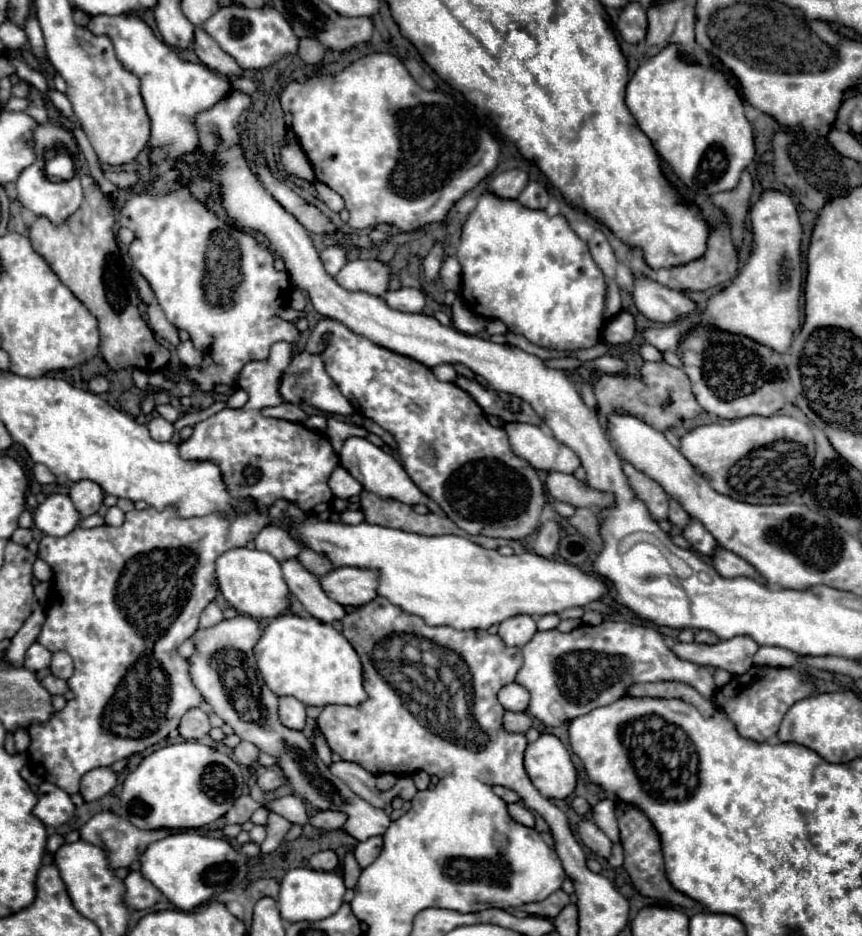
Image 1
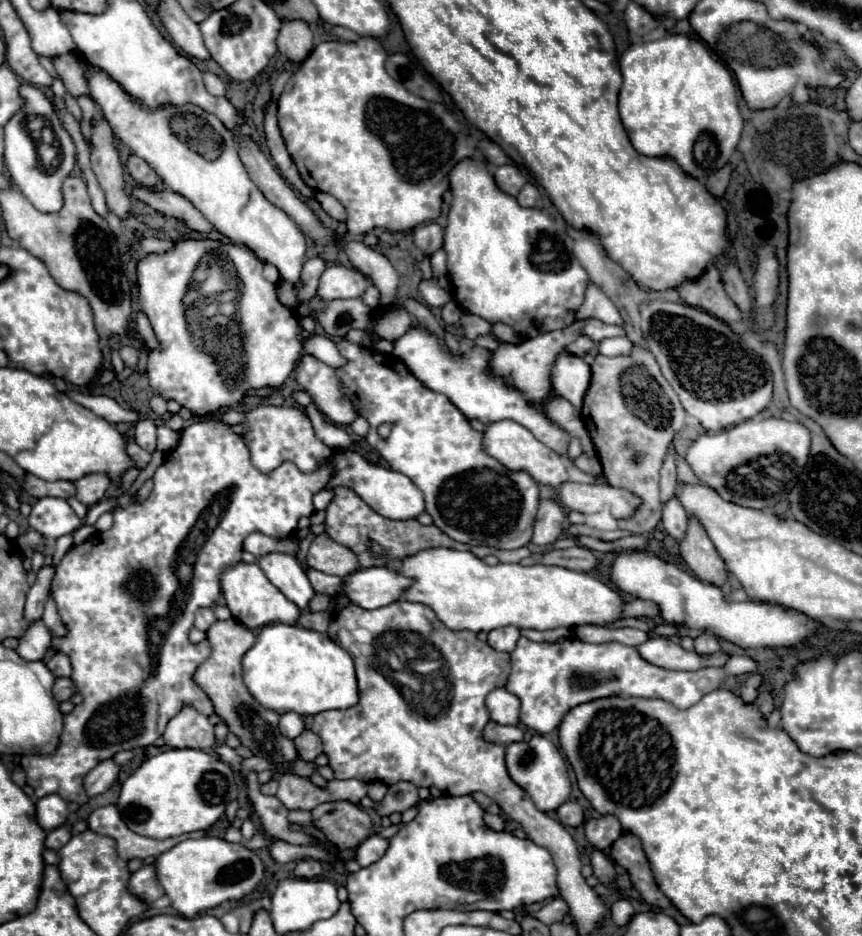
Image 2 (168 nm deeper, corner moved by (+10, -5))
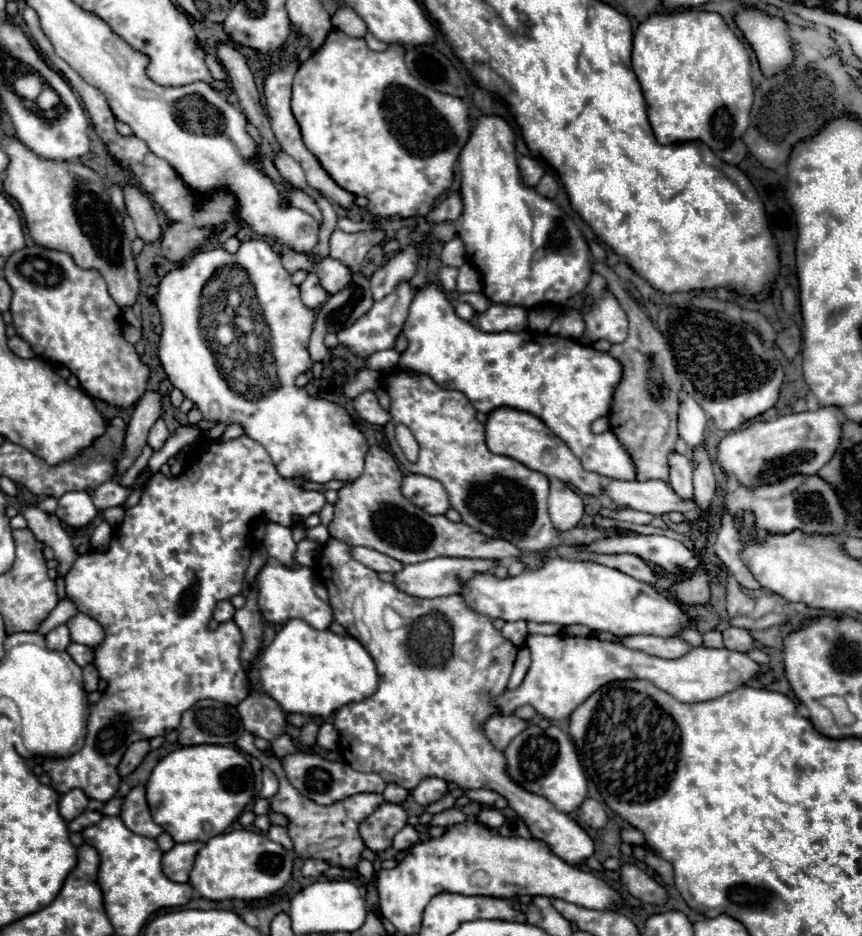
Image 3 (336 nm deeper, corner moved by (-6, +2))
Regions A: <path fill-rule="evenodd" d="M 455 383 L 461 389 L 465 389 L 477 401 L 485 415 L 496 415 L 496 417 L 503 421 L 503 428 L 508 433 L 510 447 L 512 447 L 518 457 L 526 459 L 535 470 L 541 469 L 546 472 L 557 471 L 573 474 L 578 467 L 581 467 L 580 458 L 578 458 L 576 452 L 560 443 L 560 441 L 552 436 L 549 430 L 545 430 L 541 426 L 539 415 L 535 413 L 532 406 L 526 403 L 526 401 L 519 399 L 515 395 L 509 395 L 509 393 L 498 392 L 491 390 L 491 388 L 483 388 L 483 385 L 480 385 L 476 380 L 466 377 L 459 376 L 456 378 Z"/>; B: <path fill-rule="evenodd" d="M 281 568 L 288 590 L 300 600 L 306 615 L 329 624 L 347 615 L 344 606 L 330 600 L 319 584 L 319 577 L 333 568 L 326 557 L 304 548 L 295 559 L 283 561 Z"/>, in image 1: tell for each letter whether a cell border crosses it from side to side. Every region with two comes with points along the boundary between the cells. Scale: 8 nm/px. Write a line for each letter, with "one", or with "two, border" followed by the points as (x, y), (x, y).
A: two, border (503, 424), (509, 421), (521, 421), (540, 426)
B: two, border (295, 557), (307, 571), (318, 578)

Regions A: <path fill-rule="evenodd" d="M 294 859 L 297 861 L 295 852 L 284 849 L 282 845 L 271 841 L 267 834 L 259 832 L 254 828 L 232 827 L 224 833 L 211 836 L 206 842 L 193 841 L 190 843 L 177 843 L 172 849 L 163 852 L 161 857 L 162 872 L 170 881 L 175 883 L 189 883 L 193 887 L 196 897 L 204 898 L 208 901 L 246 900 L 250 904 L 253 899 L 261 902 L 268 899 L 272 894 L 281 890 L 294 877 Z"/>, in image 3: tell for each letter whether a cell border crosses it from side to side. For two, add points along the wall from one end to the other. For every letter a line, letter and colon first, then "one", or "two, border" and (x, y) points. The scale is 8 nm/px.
A: two, border (203, 842), (193, 858), (193, 864), (188, 874), (189, 882)

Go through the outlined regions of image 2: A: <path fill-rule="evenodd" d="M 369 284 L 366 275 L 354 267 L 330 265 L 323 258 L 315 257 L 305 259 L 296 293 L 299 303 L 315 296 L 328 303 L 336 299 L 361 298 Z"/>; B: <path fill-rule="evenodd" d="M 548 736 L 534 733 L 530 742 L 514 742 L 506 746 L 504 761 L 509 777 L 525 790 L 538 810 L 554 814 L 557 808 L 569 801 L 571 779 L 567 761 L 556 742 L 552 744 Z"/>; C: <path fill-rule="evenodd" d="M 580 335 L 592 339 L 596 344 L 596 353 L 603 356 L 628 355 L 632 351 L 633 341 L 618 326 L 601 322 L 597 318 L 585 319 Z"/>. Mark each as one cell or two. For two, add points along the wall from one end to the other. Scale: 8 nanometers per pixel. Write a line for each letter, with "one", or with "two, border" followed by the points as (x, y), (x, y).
A: two, border (328, 264), (319, 276), (315, 290), (316, 295)
B: one
C: two, border (624, 335), (604, 337), (595, 343)

